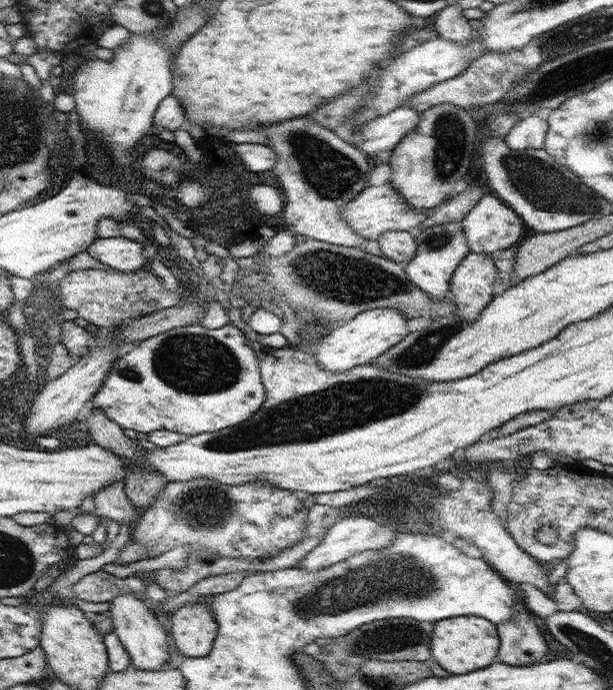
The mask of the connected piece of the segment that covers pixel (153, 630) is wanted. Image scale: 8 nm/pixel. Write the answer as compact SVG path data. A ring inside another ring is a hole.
M126 592L112 600L110 614L113 630L130 655L131 663L138 670L162 670L168 667L168 632L146 604L137 598L137 593Z

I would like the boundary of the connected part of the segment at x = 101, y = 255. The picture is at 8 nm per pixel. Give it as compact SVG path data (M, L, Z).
M96 238L87 248L90 256L119 271L141 270L145 263L144 245L128 238Z

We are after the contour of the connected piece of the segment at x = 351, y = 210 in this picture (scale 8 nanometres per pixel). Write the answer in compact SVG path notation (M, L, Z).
M390 182L382 184L382 186L370 186L368 184L350 204L344 206L342 219L348 222L348 225L350 225L356 233L360 233L366 240L377 240L378 235L385 230L396 229L407 231L410 230L410 228L418 226L418 224L422 223L436 209L436 207L426 210L414 209L414 207L404 199L404 195Z

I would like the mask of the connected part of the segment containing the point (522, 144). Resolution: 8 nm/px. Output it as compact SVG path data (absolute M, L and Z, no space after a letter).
M526 115L511 128L503 140L512 150L543 149L548 127L548 120Z

